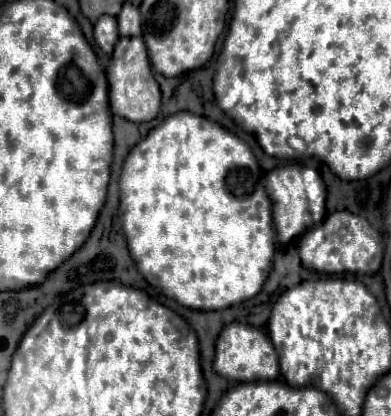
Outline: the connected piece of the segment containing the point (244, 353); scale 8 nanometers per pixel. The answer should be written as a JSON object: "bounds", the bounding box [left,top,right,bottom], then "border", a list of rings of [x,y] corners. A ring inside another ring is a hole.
{"bounds":[214,323,278,383],"border":[[[230,323],[222,329],[216,341],[214,371],[230,381],[252,383],[252,381],[274,381],[278,377],[278,357],[268,341],[268,335],[256,327]]]}

